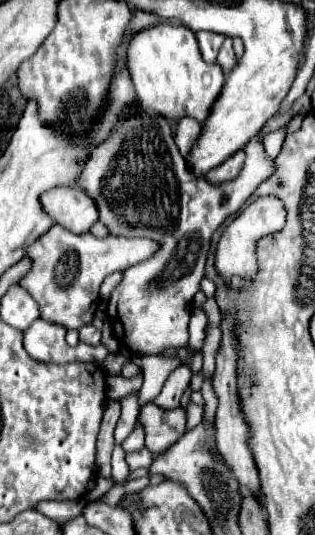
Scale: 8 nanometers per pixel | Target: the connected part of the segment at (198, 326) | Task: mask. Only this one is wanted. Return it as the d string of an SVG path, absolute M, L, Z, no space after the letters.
M192 307L190 313L190 347L200 351L202 349L202 339L204 339L204 327L206 327L206 315L200 307Z

